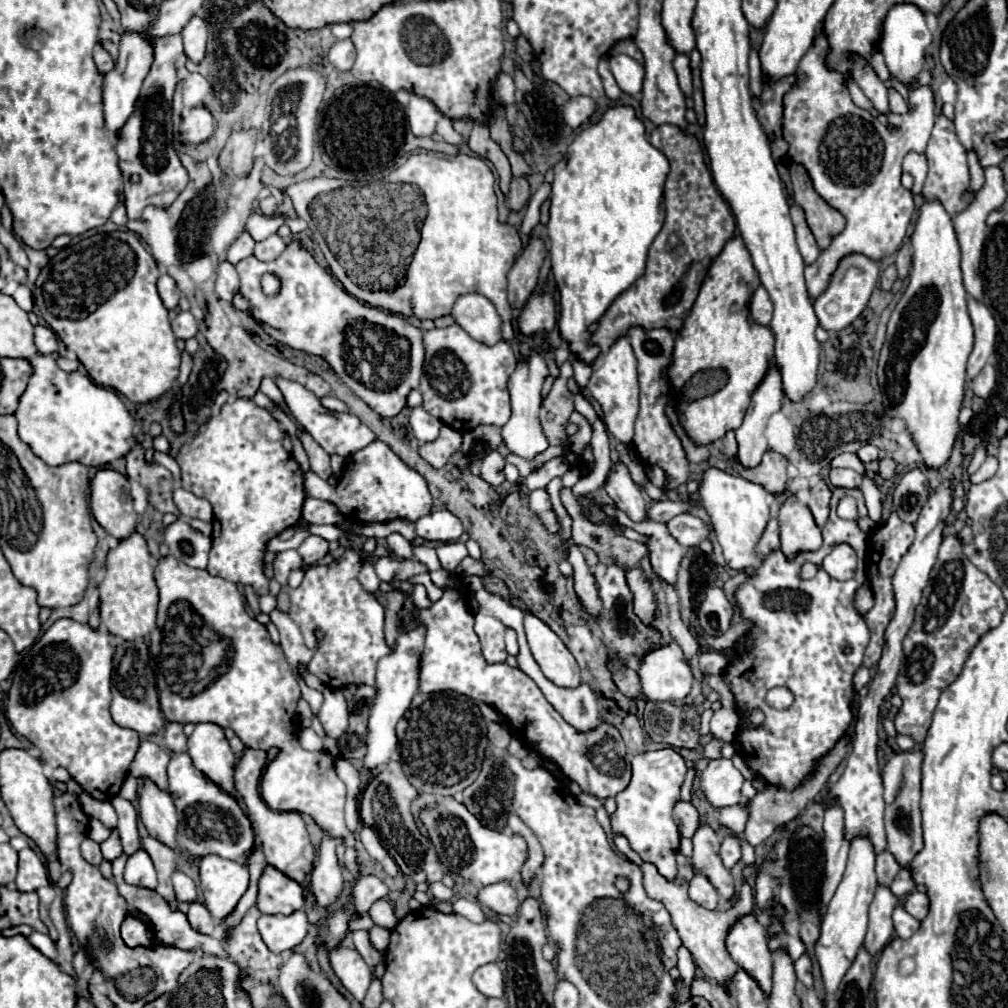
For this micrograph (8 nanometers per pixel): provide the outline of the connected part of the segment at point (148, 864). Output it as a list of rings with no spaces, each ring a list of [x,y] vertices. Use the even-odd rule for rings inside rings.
[[[140,848],[132,856],[128,856],[124,880],[128,884],[138,884],[138,886],[152,888],[152,890],[156,888],[156,870],[154,870],[152,858],[148,856],[148,852],[144,848]]]

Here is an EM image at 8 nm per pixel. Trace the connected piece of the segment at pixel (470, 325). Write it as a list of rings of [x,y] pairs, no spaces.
[[[464,294],[454,302],[452,318],[462,326],[474,340],[482,344],[496,344],[502,340],[500,316],[492,302],[482,294]]]

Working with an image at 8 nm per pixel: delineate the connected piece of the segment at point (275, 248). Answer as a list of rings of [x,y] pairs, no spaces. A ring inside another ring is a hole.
[[[272,234],[270,238],[262,240],[262,242],[256,242],[256,248],[254,248],[254,256],[258,260],[274,260],[276,256],[282,254],[282,250],[286,248],[286,242],[278,236],[278,234]]]

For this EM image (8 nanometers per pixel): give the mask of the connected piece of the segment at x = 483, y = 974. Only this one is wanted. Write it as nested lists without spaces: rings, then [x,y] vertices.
[[[498,964],[480,966],[474,972],[474,986],[488,998],[502,998],[504,994],[504,974]]]

